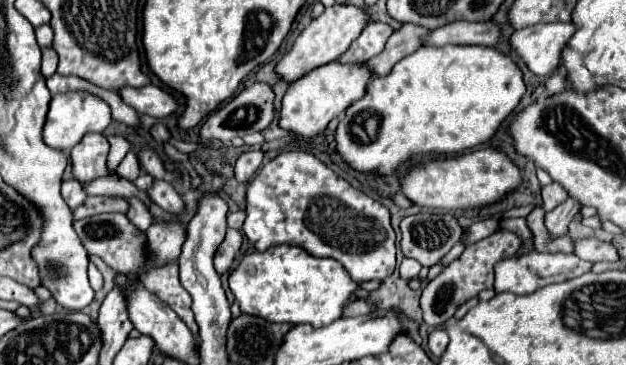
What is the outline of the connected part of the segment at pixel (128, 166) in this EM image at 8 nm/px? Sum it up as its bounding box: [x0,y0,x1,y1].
[116,144,140,181]

